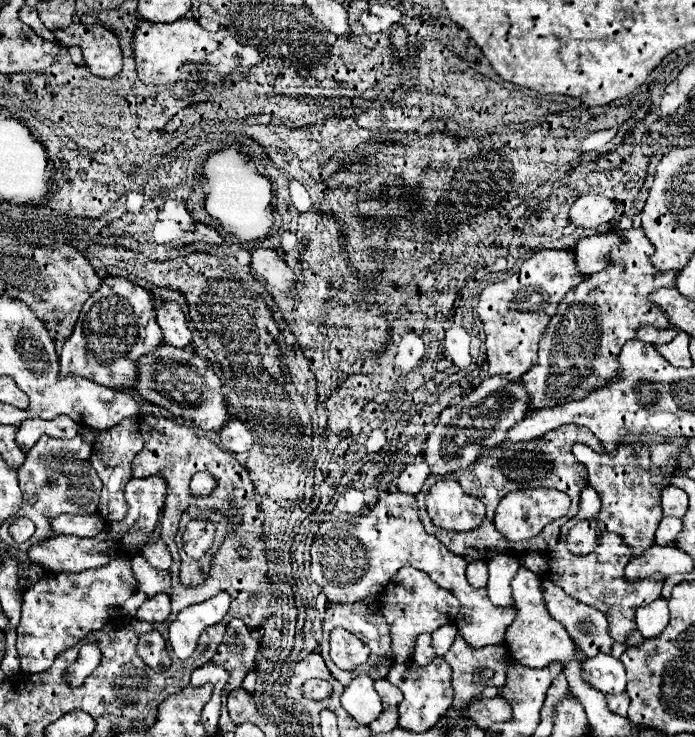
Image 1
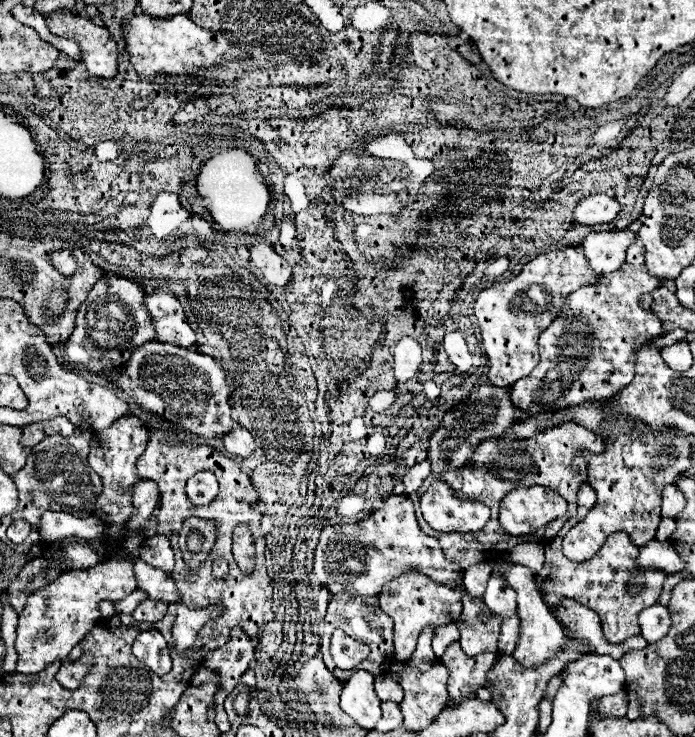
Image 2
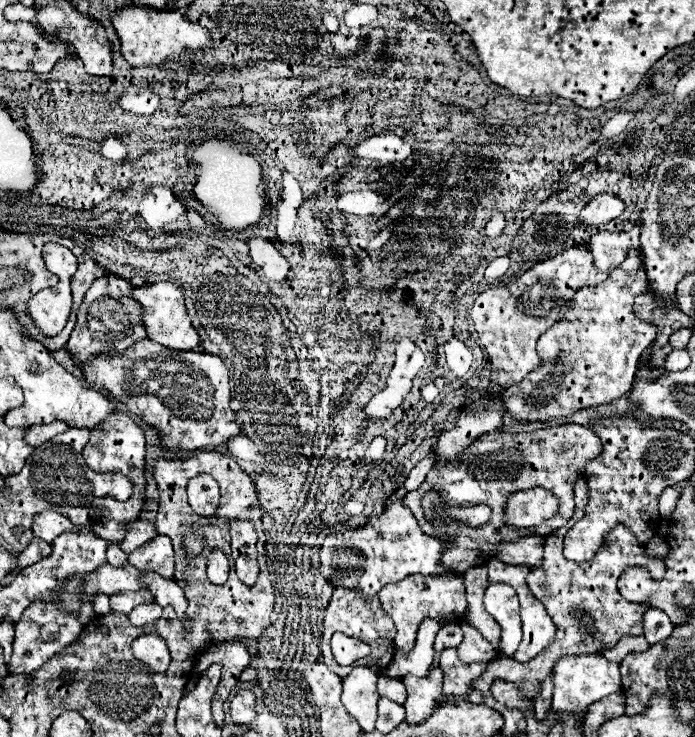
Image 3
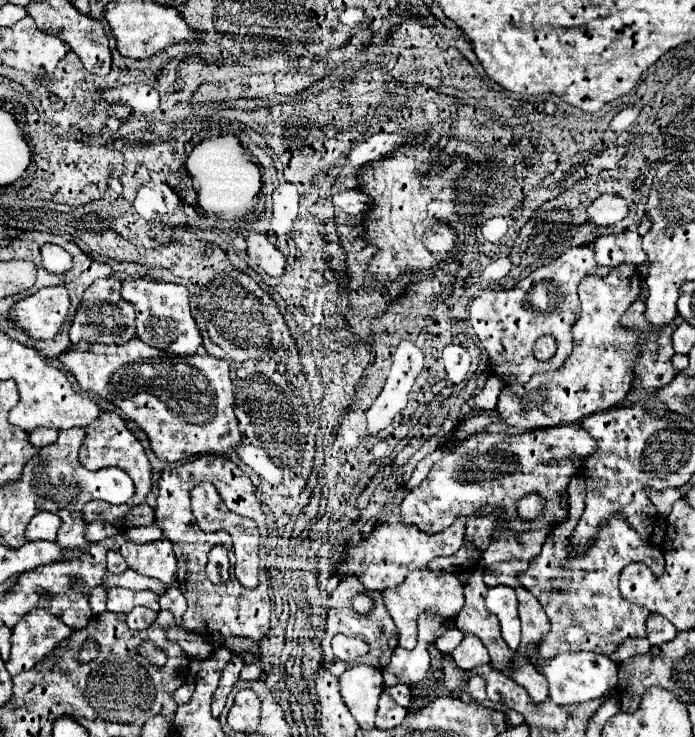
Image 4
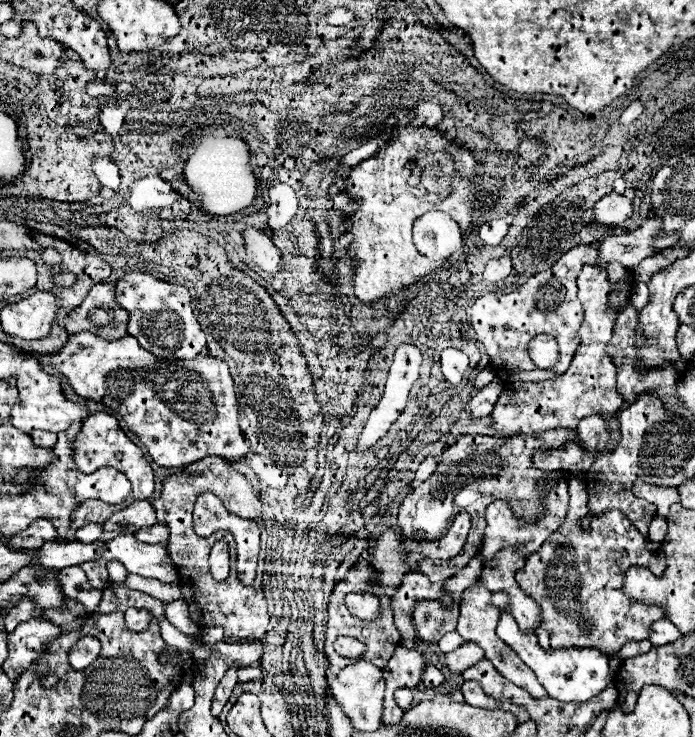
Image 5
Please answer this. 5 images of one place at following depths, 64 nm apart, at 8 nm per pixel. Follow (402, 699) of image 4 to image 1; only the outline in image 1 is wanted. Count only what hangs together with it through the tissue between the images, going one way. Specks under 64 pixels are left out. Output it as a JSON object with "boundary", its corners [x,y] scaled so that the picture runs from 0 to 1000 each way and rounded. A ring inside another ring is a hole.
{"boundary":[[[558,923],[538,925],[538,934],[541,934],[541,939],[547,942],[553,961],[573,961],[573,955],[578,953],[576,936],[570,936],[570,931],[564,931]]]}

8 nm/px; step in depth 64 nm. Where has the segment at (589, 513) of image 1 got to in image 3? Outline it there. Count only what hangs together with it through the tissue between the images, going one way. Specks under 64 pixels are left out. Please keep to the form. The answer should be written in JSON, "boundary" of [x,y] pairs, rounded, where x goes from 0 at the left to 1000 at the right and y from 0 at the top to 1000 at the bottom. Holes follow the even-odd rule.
{"boundary":[[[837,649],[835,654],[829,654],[826,659],[826,678],[829,678],[829,692],[826,700],[820,703],[820,708],[814,714],[809,714],[806,719],[794,722],[786,730],[783,738],[783,760],[777,768],[765,771],[765,776],[760,779],[760,795],[765,801],[765,806],[771,806],[771,811],[777,811],[777,817],[783,817],[788,833],[794,836],[794,841],[800,841],[800,852],[803,852],[803,866],[800,868],[852,868],[852,885],[860,885],[863,879],[881,879],[892,863],[921,863],[921,839],[924,830],[932,828],[932,820],[918,820],[918,817],[906,817],[901,814],[892,803],[889,803],[889,784],[901,771],[909,768],[924,768],[932,765],[938,779],[953,782],[953,773],[958,771],[953,763],[932,763],[932,757],[927,757],[927,741],[921,741],[921,735],[915,735],[915,727],[904,719],[889,714],[886,719],[881,719],[872,730],[866,744],[858,749],[858,754],[846,763],[820,763],[809,754],[809,733],[812,725],[817,722],[817,716],[823,716],[832,706],[842,697],[843,684],[846,684],[846,659],[843,651]],[[820,825],[835,825],[840,830],[846,830],[855,839],[855,849],[858,849],[858,860],[846,860],[840,858],[840,849],[835,847],[832,839],[820,836]]]}

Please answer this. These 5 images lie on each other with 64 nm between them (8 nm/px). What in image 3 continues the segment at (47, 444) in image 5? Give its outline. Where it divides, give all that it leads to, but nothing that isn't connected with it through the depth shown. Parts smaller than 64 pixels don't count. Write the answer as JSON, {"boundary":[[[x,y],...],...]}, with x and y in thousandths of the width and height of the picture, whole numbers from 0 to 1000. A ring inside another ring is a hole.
{"boundary":[[[75,573],[75,575],[49,575],[43,581],[37,581],[37,602],[43,605],[58,605],[63,600],[69,600],[72,594],[78,594],[86,586],[95,586],[98,578],[95,573]]]}

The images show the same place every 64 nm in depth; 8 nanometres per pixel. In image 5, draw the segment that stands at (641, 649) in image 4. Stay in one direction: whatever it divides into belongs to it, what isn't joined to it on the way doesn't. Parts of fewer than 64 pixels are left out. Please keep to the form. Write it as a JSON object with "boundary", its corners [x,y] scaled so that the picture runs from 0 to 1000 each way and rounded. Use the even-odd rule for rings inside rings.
{"boundary":[[[909,868],[909,871],[901,871],[901,874],[895,877],[895,882],[889,885],[889,893],[901,896],[901,893],[909,893],[909,890],[918,890],[918,887],[927,887],[927,885],[932,885],[935,879],[938,879],[938,874],[935,874],[932,868],[924,868],[924,871],[915,871],[915,868]]]}

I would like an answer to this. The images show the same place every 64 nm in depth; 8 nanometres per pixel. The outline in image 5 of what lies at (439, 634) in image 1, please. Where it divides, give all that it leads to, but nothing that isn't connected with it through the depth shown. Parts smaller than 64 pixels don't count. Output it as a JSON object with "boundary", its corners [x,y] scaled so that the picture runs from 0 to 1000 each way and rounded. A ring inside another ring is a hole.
{"boundary":[[[645,858],[645,860],[639,860],[639,866],[633,866],[633,871],[630,871],[630,879],[633,879],[633,885],[650,885],[650,882],[656,882],[656,877],[665,877],[668,874],[668,866],[659,860],[659,858]]]}

